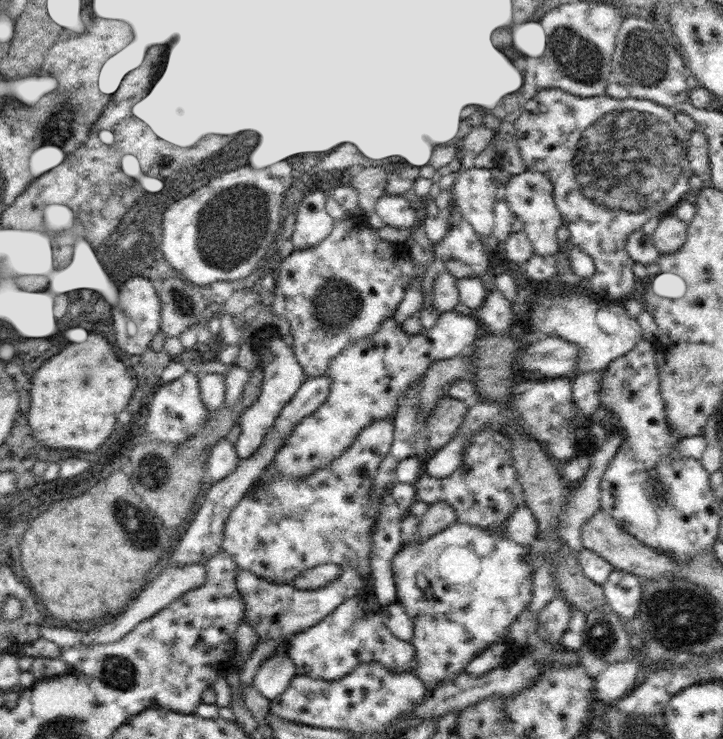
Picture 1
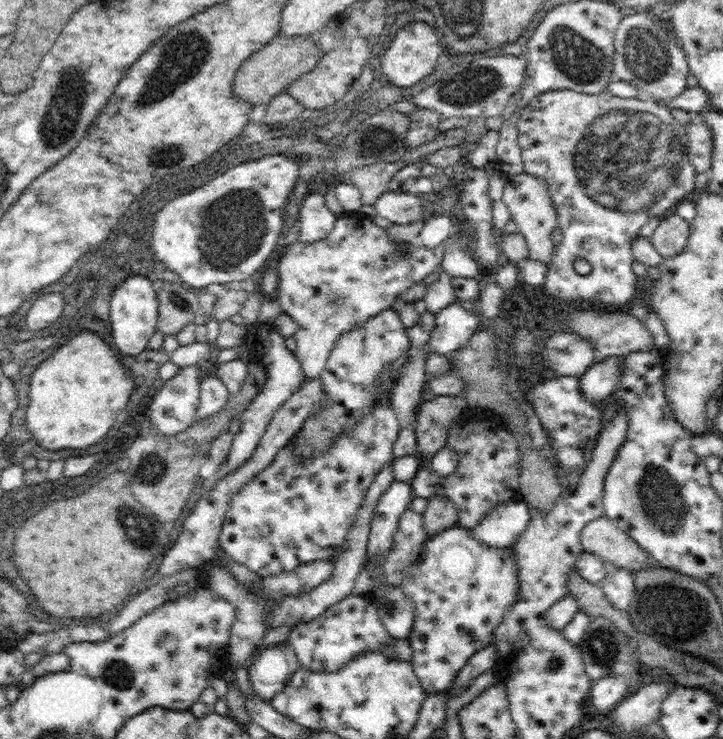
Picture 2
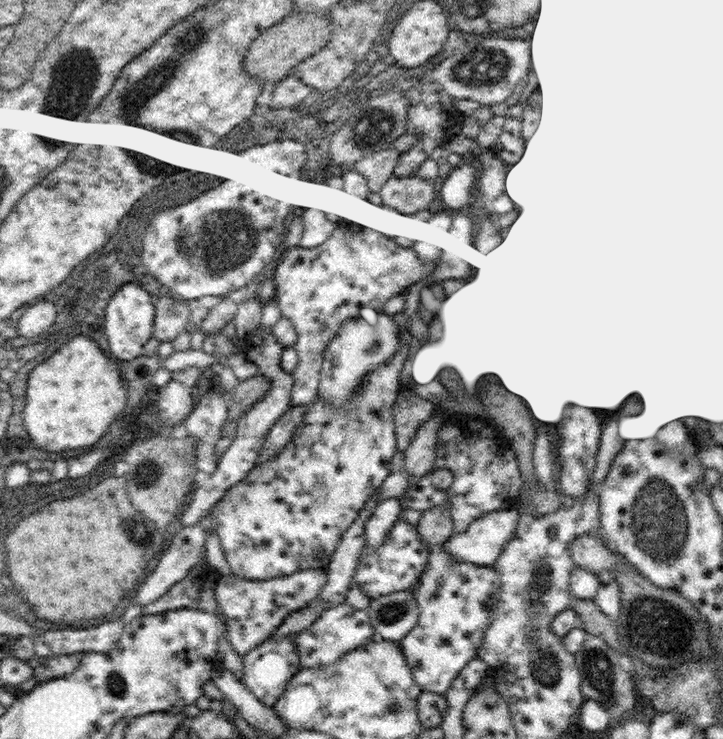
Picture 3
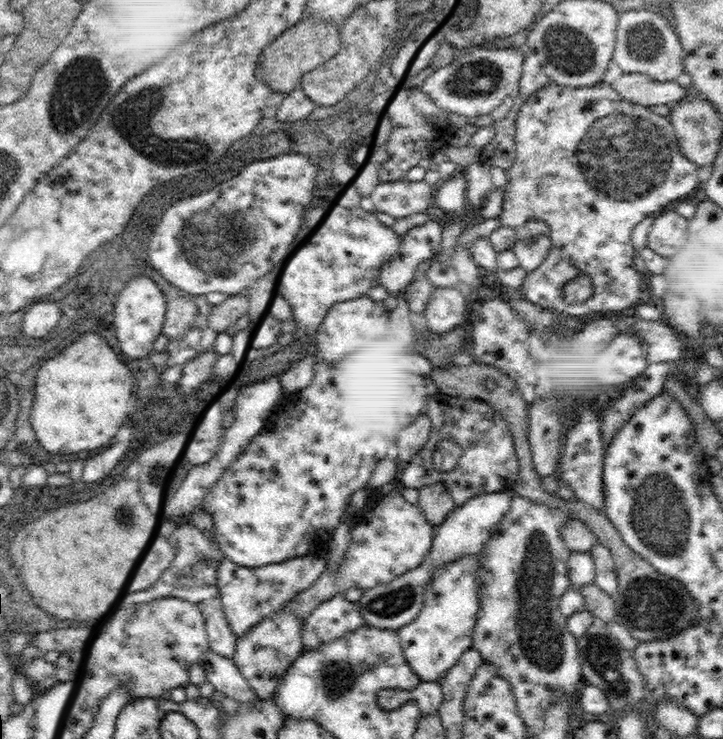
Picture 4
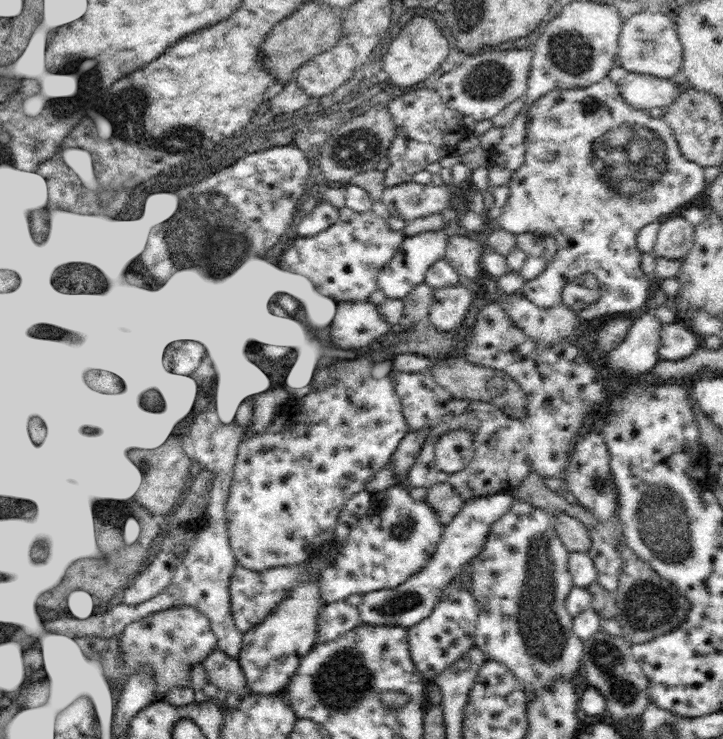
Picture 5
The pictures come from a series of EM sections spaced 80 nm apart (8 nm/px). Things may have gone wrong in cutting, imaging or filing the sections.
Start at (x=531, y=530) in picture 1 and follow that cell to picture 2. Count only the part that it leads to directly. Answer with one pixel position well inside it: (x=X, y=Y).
(x=502, y=529)

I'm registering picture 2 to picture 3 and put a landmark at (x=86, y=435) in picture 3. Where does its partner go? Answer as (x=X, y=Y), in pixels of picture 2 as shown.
(x=87, y=432)

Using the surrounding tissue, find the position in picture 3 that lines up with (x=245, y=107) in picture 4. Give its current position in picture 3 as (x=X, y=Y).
(x=242, y=92)

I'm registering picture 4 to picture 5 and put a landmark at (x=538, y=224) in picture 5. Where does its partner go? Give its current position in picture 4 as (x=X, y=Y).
(x=532, y=221)

